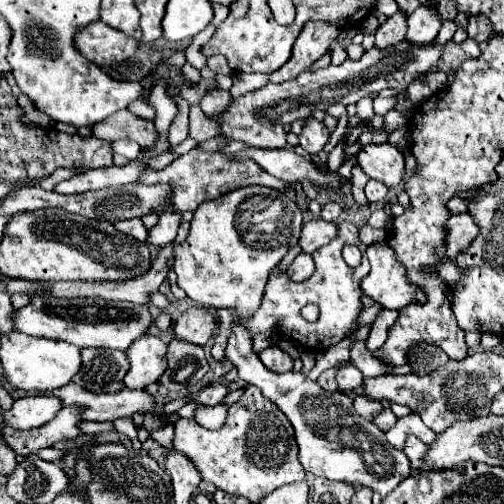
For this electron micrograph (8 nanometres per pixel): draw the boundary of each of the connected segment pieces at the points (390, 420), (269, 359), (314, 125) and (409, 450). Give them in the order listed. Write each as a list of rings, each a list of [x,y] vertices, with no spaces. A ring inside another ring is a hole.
[[[383,408],[377,416],[375,416],[375,420],[373,420],[383,432],[387,432],[389,428],[393,428],[395,426],[395,422],[397,422],[397,418],[395,418],[395,414],[389,410],[389,408]]]
[[[269,346],[259,354],[261,362],[273,372],[289,372],[293,368],[293,358],[279,346]]]
[[[309,116],[299,134],[299,146],[309,154],[319,154],[327,142],[329,142],[329,130],[325,128],[325,124]]]
[[[407,436],[405,444],[403,444],[403,452],[409,458],[413,468],[421,468],[421,456],[425,452],[425,444],[417,436]]]

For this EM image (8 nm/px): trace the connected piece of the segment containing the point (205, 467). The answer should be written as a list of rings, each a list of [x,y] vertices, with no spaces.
[[[257,386],[245,388],[243,396],[229,408],[227,420],[219,430],[207,430],[195,420],[177,420],[173,450],[187,456],[205,482],[245,496],[249,502],[261,502],[275,488],[305,478],[305,470],[297,458],[293,426],[273,402],[263,398]]]

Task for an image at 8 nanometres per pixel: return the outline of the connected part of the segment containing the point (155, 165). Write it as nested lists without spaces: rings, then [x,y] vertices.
[[[163,153],[155,158],[150,158],[148,165],[150,169],[162,170],[177,157],[178,157],[177,155],[173,155],[170,153]]]

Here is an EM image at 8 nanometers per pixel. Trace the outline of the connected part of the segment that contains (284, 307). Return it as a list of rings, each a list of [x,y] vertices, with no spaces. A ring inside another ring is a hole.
[[[339,222],[337,236],[327,246],[313,252],[315,272],[305,282],[293,282],[286,272],[281,272],[278,267],[273,269],[271,276],[269,276],[269,284],[265,286],[265,296],[263,296],[261,308],[255,312],[253,318],[249,318],[245,322],[251,336],[255,336],[257,332],[263,332],[263,330],[275,330],[281,336],[293,338],[311,350],[329,348],[329,346],[341,342],[345,336],[349,336],[353,332],[357,314],[363,308],[361,300],[359,300],[361,298],[359,282],[369,272],[369,260],[363,254],[361,266],[357,266],[357,268],[347,266],[341,256],[341,248],[345,246],[345,242],[357,244],[361,248],[361,252],[365,252],[365,246],[359,240],[357,226],[353,226],[351,222]],[[305,304],[319,306],[319,318],[315,322],[307,322],[301,316],[301,308]]]

